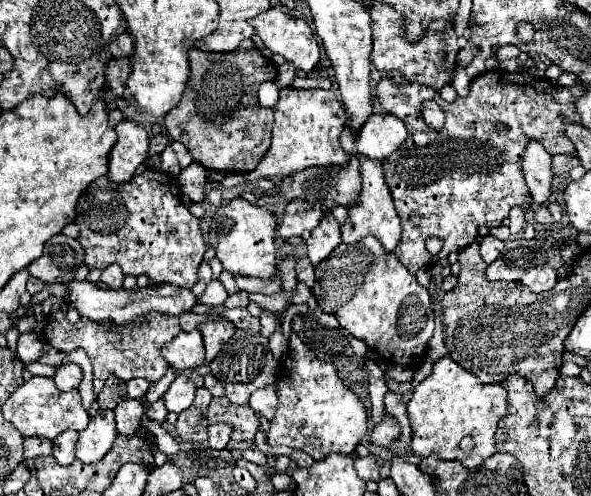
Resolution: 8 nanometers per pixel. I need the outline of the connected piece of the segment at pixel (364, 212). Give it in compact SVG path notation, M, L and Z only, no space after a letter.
M364 155L358 157L360 161L360 179L362 179L362 189L358 195L358 203L348 209L348 219L342 225L342 241L344 243L356 243L364 239L364 235L374 235L388 253L394 251L394 247L400 243L400 219L392 207L392 195L388 191L388 185L384 183L384 173L382 173L382 161L378 159L368 159Z

